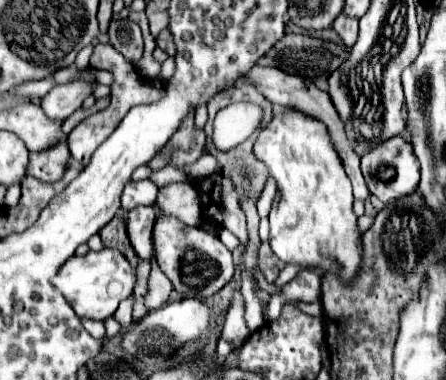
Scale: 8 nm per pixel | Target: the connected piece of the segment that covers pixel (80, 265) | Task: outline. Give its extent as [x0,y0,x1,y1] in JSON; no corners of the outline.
[52,248,136,320]

